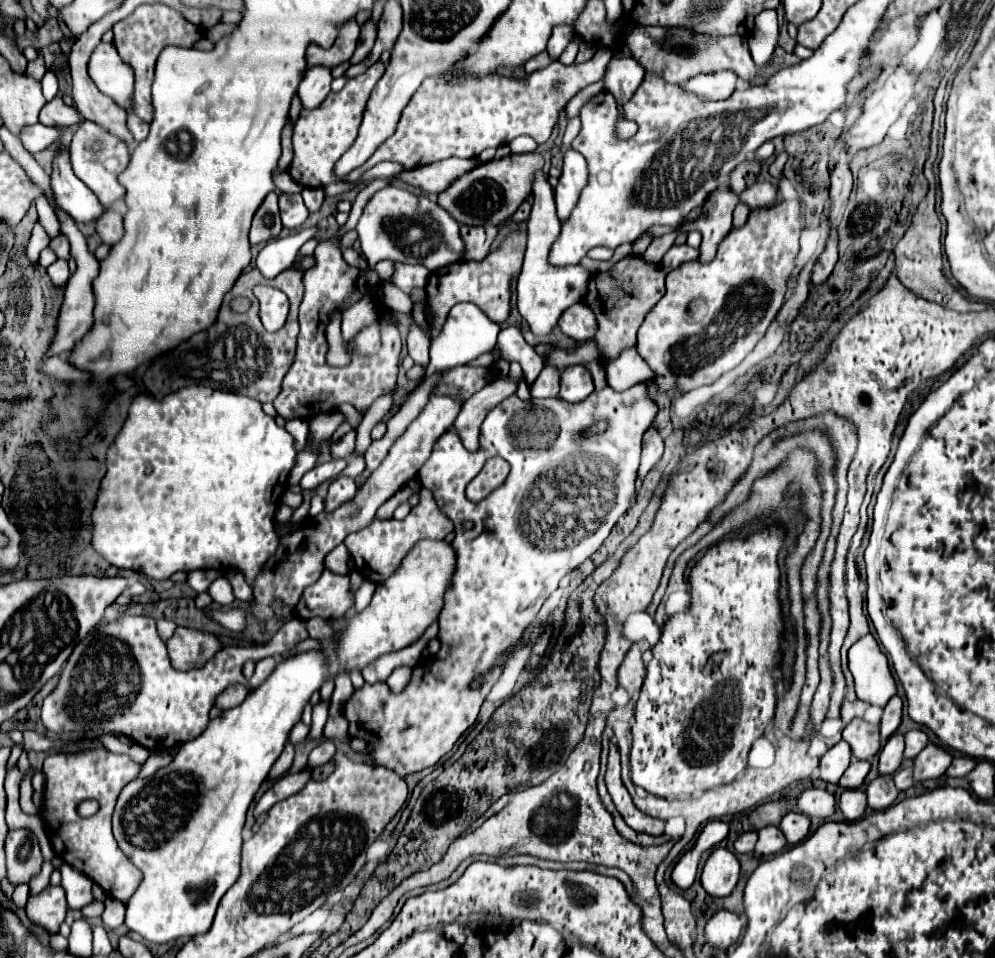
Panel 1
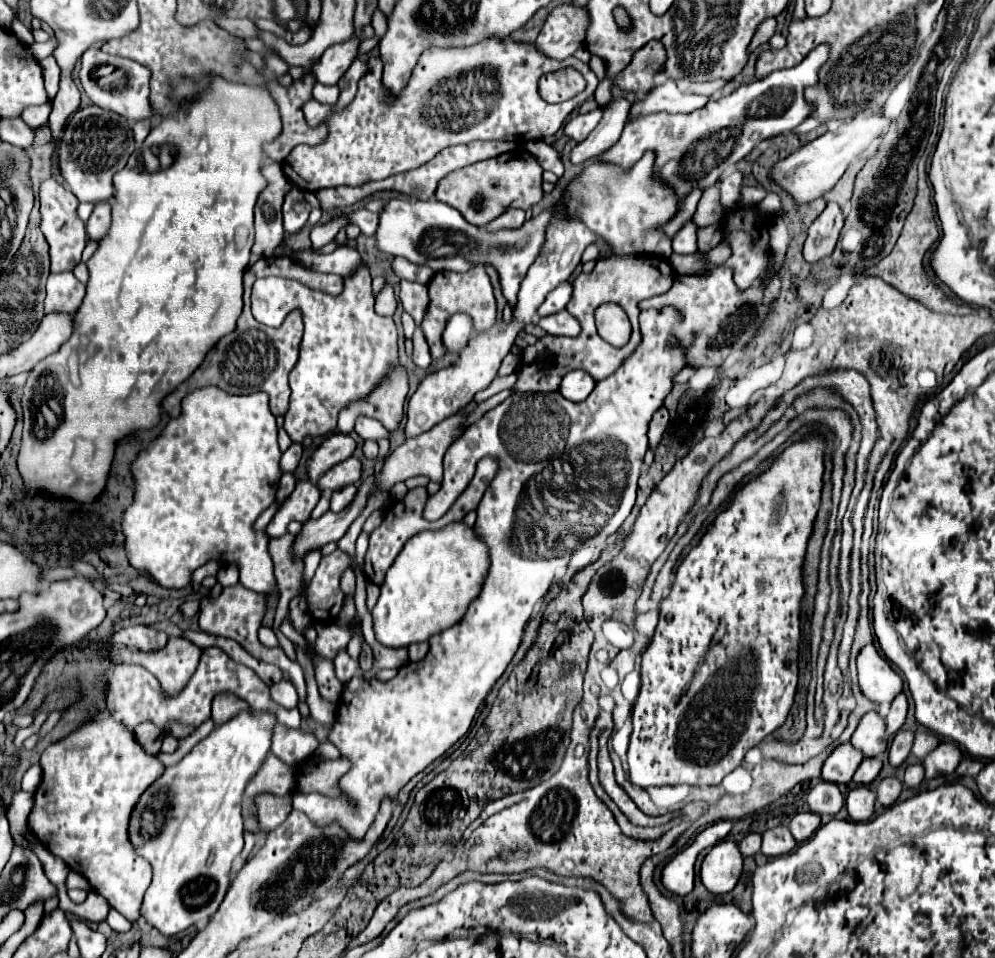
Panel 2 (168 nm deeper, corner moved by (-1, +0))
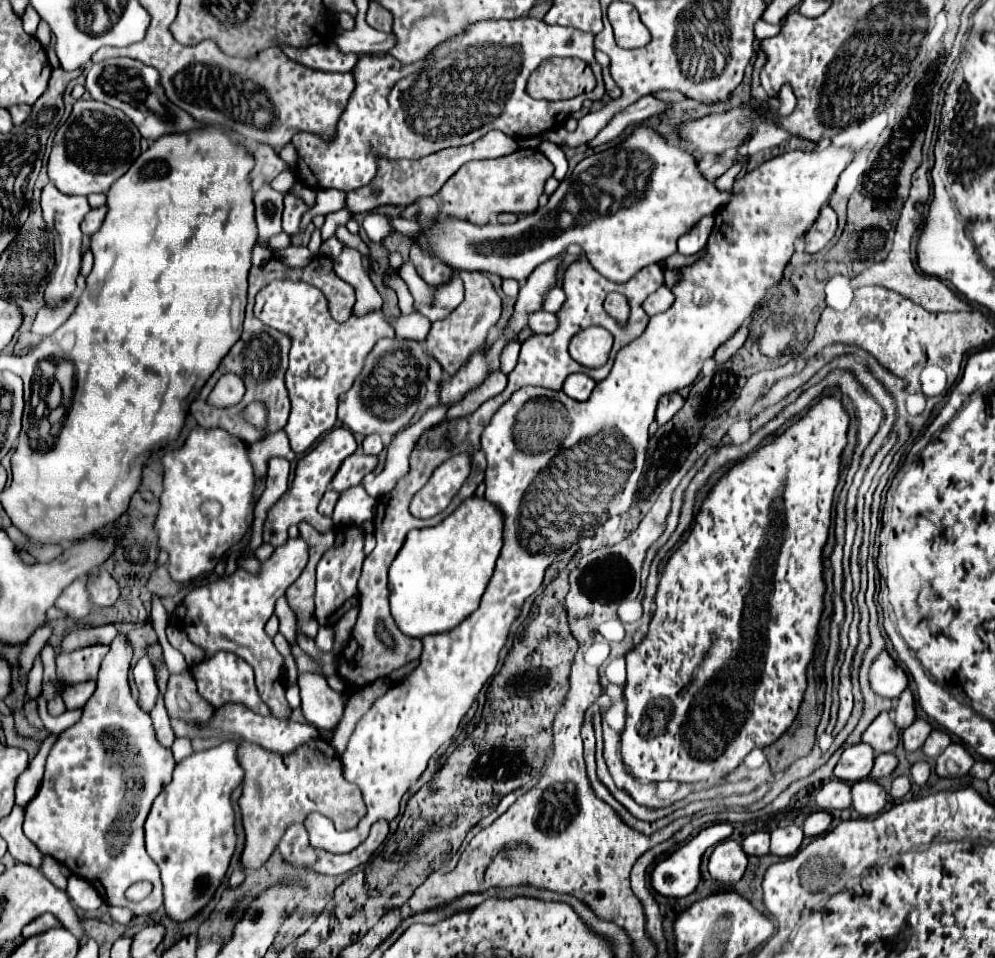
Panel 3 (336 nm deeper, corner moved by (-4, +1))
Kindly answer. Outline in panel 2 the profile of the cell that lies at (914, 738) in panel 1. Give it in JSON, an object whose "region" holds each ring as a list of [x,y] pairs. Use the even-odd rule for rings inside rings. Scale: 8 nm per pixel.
{"region":[[[917,732],[915,742],[913,742],[913,756],[923,760],[929,752],[933,752],[933,748],[937,748],[939,742],[941,742],[939,736],[933,732]]]}

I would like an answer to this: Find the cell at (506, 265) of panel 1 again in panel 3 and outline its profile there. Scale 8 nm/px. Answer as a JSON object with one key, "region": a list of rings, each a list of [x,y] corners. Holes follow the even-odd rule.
{"region":[[[462,271],[460,277],[464,281],[464,301],[446,319],[434,321],[426,337],[428,355],[432,355],[448,375],[452,375],[452,371],[456,371],[456,367],[460,367],[460,363],[464,363],[464,359],[472,355],[472,351],[480,349],[480,345],[486,341],[490,327],[496,325],[502,311],[500,297],[484,273]]]}

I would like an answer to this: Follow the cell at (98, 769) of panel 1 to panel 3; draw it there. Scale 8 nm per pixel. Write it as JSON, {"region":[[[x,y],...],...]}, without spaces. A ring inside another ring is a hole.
{"region":[[[120,635],[120,639],[114,639],[114,643],[110,645],[110,653],[102,661],[98,673],[98,687],[84,705],[80,721],[70,729],[62,731],[48,753],[42,785],[36,797],[26,805],[24,835],[44,855],[52,855],[74,875],[92,883],[92,887],[100,893],[104,903],[128,907],[134,911],[134,915],[146,915],[154,913],[162,905],[162,883],[156,863],[150,859],[150,855],[146,855],[142,827],[150,811],[152,799],[156,799],[162,787],[172,779],[176,761],[172,757],[172,751],[156,741],[150,715],[144,713],[130,695],[130,659],[132,649],[128,647],[126,635]],[[138,881],[150,881],[154,889],[146,899],[136,903],[126,897],[126,889]]]}

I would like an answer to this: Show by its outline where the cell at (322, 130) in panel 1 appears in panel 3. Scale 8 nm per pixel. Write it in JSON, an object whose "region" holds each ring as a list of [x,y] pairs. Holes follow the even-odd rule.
{"region":[[[520,17],[514,21],[500,19],[500,21],[474,23],[462,35],[456,35],[440,43],[440,47],[434,47],[434,51],[426,59],[422,59],[420,63],[412,63],[408,67],[400,67],[400,63],[396,63],[396,59],[390,59],[390,55],[362,55],[356,67],[352,69],[356,79],[356,91],[352,93],[352,99],[344,109],[344,115],[340,117],[336,139],[332,139],[332,143],[320,143],[320,139],[312,139],[312,135],[292,139],[298,151],[296,173],[294,173],[296,183],[302,183],[310,189],[334,187],[340,191],[352,191],[368,185],[376,177],[380,159],[420,159],[424,155],[436,153],[446,147],[468,145],[484,137],[492,129],[498,129],[514,139],[524,139],[524,137],[538,137],[550,129],[562,127],[572,113],[582,109],[582,103],[586,99],[598,101],[604,95],[602,73],[600,65],[594,61],[592,39],[594,35],[576,29],[550,27],[544,21],[532,17]],[[550,57],[578,57],[590,63],[594,67],[596,89],[592,93],[584,93],[570,101],[532,99],[526,93],[528,77],[534,69],[538,69],[542,61]]]}

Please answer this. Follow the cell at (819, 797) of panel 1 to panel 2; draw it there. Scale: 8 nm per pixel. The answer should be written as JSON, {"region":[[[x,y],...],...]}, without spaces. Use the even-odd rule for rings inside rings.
{"region":[[[819,782],[807,794],[807,804],[809,804],[811,812],[815,812],[815,814],[831,814],[831,816],[835,816],[843,808],[845,798],[843,798],[843,794],[841,794],[837,784]]]}

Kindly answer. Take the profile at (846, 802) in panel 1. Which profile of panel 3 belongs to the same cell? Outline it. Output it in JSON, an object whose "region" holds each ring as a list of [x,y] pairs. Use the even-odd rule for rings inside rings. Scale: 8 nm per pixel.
{"region":[[[864,779],[852,785],[852,807],[862,817],[878,815],[884,809],[884,805],[886,805],[886,793],[876,781]]]}

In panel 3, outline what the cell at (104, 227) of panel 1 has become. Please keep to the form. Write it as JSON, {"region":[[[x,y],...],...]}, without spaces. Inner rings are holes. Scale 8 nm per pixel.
{"region":[[[98,207],[98,209],[90,209],[90,213],[84,217],[84,223],[82,223],[82,233],[84,235],[94,235],[102,223],[104,223],[104,217],[106,217],[106,211],[108,207]]]}

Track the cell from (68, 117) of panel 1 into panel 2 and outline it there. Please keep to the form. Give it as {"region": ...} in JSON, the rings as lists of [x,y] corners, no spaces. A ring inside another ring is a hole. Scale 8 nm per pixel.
{"region":[[[49,104],[29,106],[29,108],[25,108],[25,112],[21,112],[21,120],[25,120],[25,124],[29,124],[31,128],[39,128],[39,126],[47,124],[49,112],[51,112]]]}

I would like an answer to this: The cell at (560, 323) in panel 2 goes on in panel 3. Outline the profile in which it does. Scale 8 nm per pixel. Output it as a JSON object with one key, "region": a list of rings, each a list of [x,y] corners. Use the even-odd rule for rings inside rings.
{"region":[[[538,311],[538,313],[530,315],[528,327],[534,333],[552,333],[558,327],[558,317],[554,313],[548,313],[548,311]]]}

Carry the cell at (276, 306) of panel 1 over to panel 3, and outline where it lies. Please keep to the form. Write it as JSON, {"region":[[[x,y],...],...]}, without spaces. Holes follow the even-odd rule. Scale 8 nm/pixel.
{"region":[[[290,279],[274,280],[260,289],[256,295],[254,315],[268,327],[288,329],[292,337],[290,367],[286,371],[292,411],[284,429],[288,433],[292,451],[300,455],[322,433],[336,425],[338,397],[354,385],[372,347],[384,337],[394,337],[394,329],[382,311],[370,311],[366,315],[352,313],[346,323],[338,323],[332,319],[322,291],[304,281]]]}

